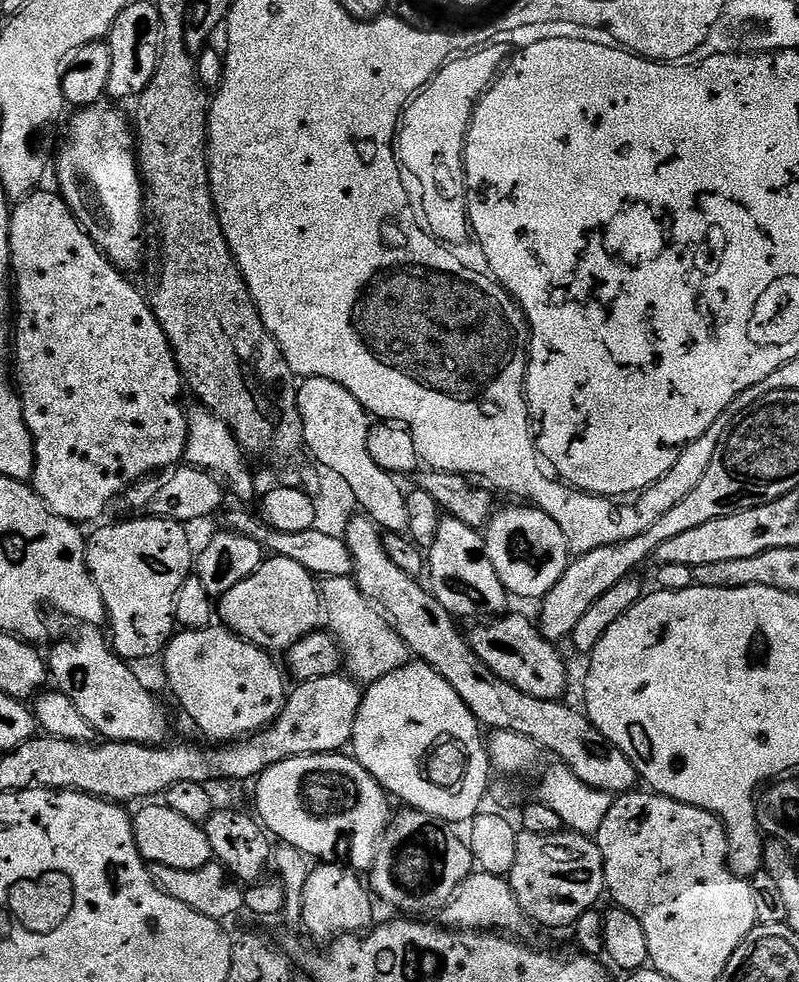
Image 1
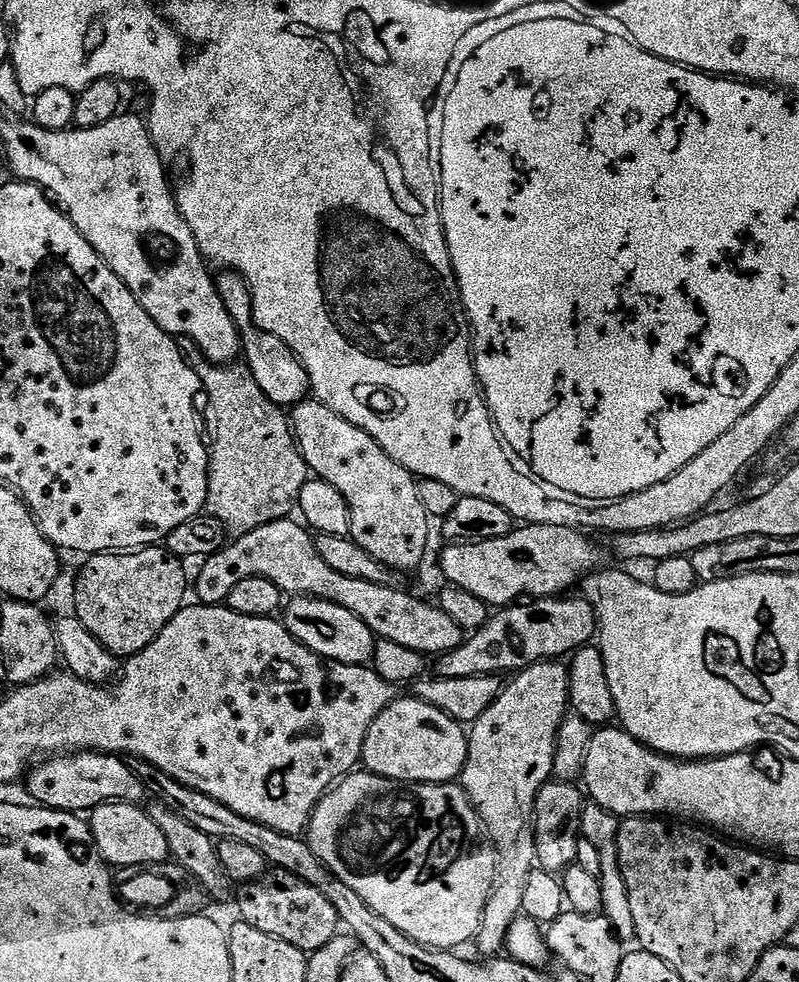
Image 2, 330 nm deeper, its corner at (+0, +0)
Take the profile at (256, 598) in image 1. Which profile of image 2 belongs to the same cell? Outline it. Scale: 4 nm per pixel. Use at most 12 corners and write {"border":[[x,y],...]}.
{"border":[[292,596],[284,629],[334,664],[371,665],[370,626],[329,600]]}

